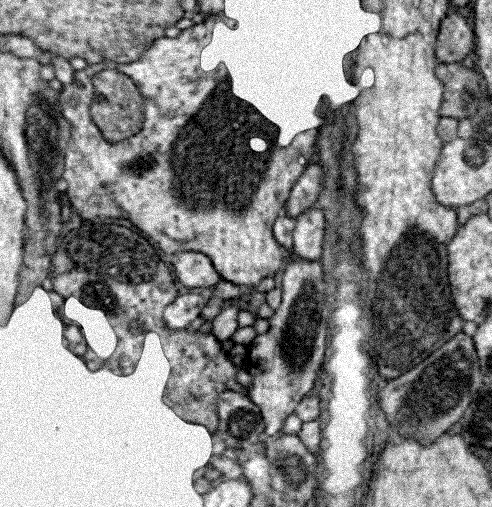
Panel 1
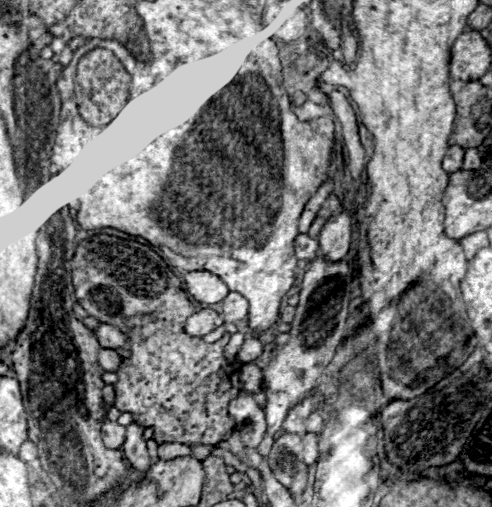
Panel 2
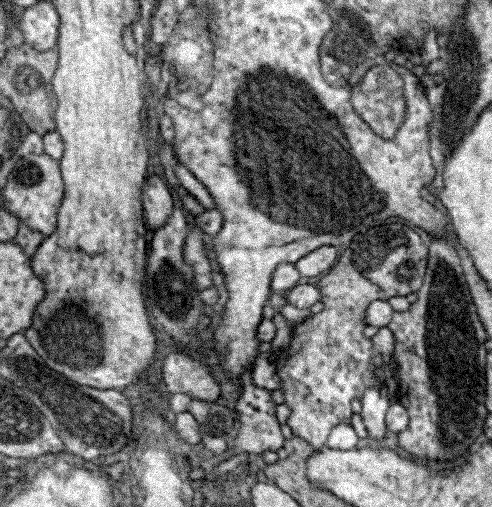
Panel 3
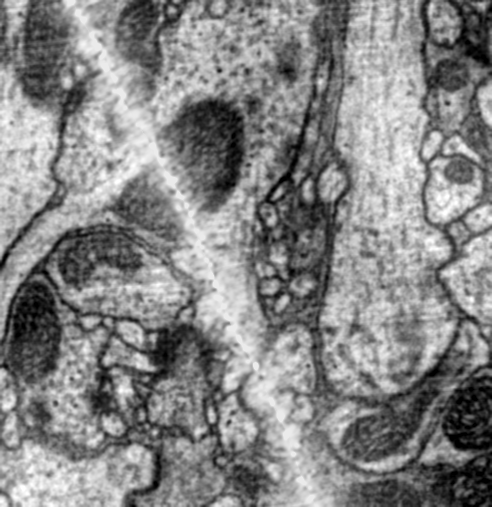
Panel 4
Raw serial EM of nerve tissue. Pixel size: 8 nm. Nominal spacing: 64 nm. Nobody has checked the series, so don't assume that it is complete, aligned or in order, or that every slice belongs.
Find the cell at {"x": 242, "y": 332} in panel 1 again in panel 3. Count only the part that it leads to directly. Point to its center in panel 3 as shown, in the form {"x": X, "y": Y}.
{"x": 264, "y": 331}

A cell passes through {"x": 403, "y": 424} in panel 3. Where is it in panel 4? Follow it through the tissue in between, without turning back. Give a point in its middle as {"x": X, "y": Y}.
{"x": 113, "y": 424}

